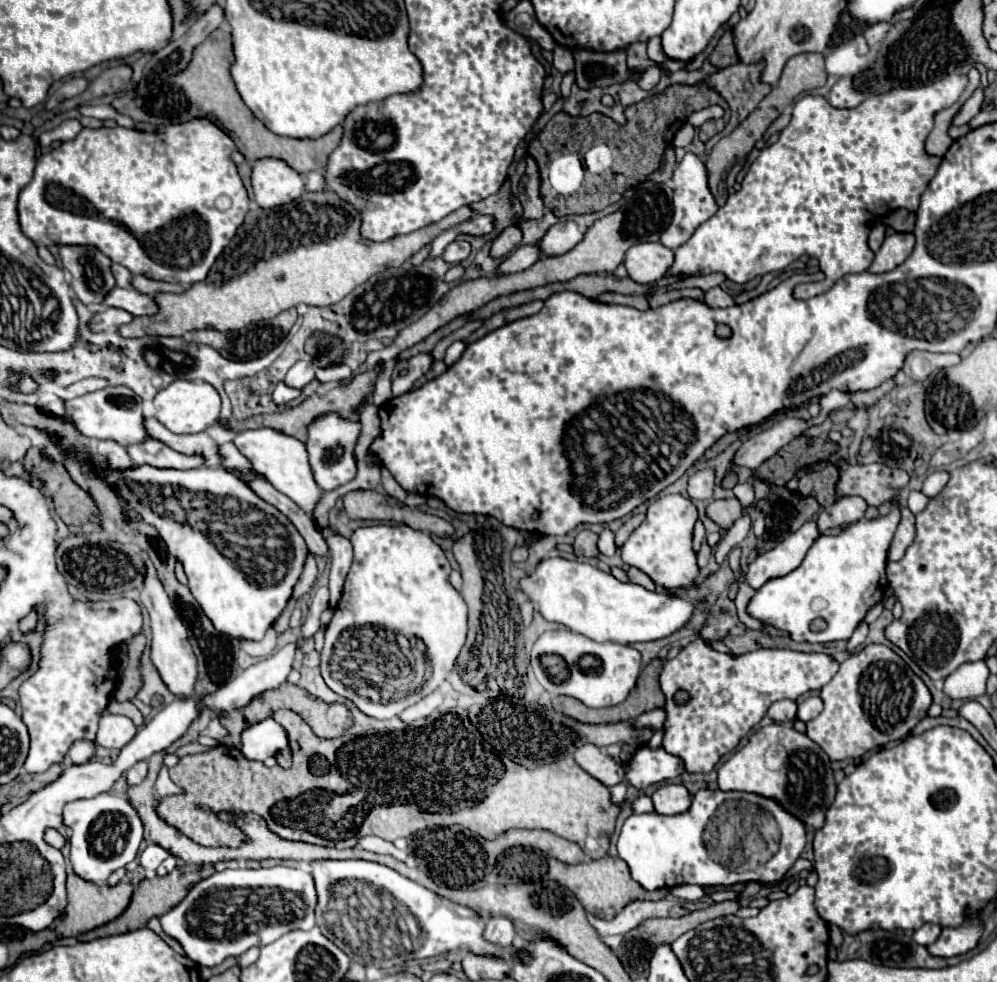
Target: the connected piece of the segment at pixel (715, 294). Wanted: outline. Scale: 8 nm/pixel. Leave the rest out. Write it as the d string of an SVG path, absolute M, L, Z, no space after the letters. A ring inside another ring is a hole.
M719 286L717 288L711 288L709 292L705 292L705 304L707 306L713 306L713 308L727 308L727 306L733 306L733 298L723 292Z

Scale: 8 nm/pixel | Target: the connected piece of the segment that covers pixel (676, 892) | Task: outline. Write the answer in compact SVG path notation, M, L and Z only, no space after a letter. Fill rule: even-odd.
M685 884L685 886L675 886L675 888L669 888L669 894L681 898L681 900L701 900L705 896L703 888L701 886L691 886L691 884Z

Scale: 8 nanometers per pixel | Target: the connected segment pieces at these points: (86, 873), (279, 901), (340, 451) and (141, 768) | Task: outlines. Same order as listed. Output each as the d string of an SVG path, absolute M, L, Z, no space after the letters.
M111 792L69 802L63 810L63 824L73 830L73 836L69 840L69 860L73 872L85 882L93 882L97 886L105 884L117 868L133 862L143 840L143 824L139 822L133 806L127 802L125 796L117 796Z
M289 866L255 868L255 870L237 868L237 870L215 872L211 878L197 882L191 888L191 892L183 898L183 902L177 904L167 914L163 914L159 920L165 934L175 938L193 962L201 966L217 966L229 956L239 958L251 946L263 946L263 940L267 938L277 940L279 936L291 930L311 930L315 926L315 906L317 906L317 890L315 890L313 874L307 870L289 868Z
M325 414L315 418L315 422L309 426L309 440L307 440L307 452L309 452L309 462L311 470L315 476L315 482L327 492L335 490L349 480L355 478L357 474L357 464L353 460L353 450L355 450L355 440L359 436L359 424L357 422L347 422L339 418L337 414Z
M137 762L129 772L127 772L127 782L133 784L141 784L147 776L147 762Z

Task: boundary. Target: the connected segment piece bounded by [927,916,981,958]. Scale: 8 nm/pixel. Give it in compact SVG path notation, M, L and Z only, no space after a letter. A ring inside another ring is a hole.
M967 916L965 924L961 924L961 928L943 928L937 942L927 946L927 952L931 956L945 956L945 958L959 956L959 954L965 954L971 948L975 948L979 938L981 938L979 918Z

